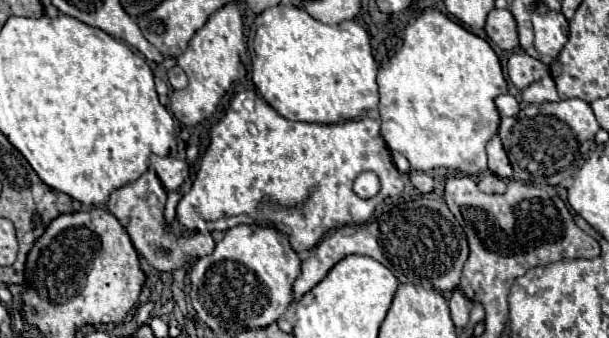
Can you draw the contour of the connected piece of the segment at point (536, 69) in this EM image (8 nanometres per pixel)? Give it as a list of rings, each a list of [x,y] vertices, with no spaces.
[[[522,50],[514,52],[510,56],[510,60],[508,60],[508,76],[510,76],[512,84],[518,90],[526,88],[528,84],[532,84],[532,82],[536,82],[536,80],[540,80],[540,78],[544,78],[548,74],[550,74],[550,70],[548,70],[546,64],[542,64],[540,60],[528,56]]]

